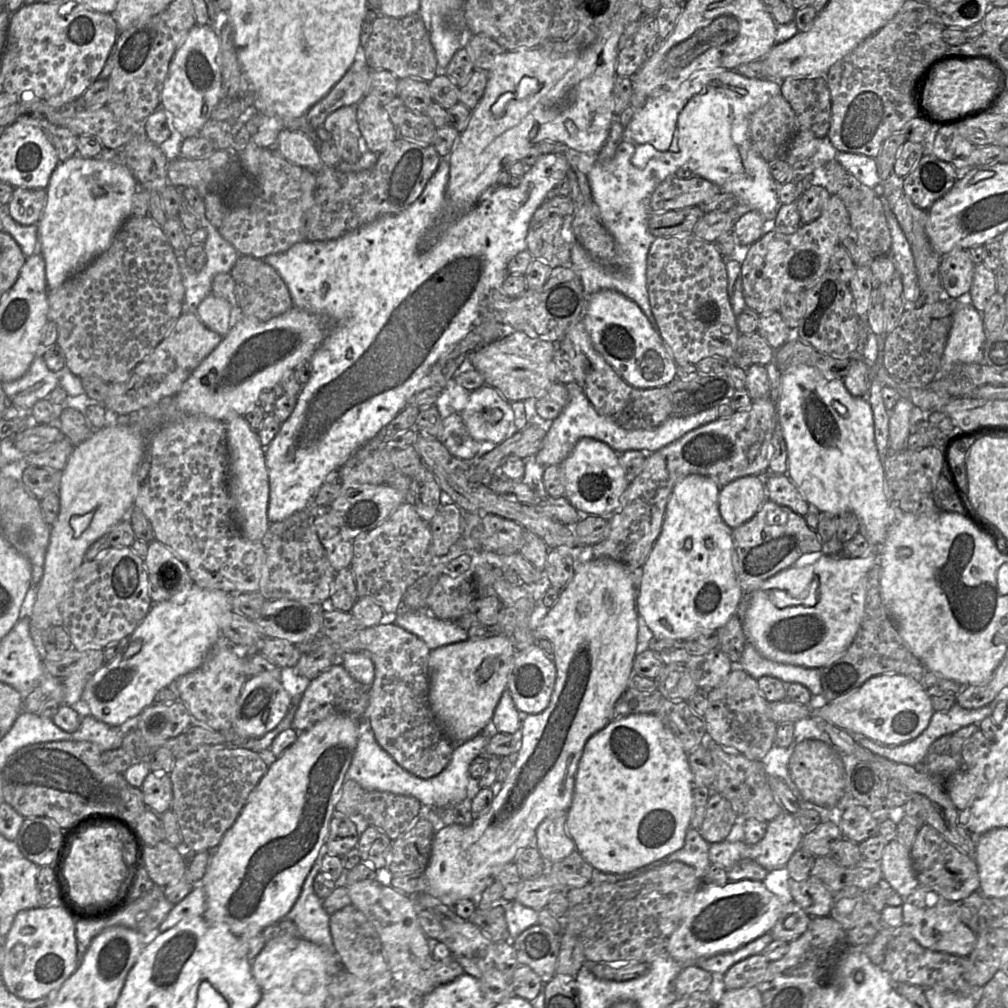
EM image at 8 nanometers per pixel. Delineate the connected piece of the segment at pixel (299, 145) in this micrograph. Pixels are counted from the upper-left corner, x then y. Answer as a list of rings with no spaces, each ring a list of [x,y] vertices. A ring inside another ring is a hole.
[[[280,130],[273,149],[276,149],[290,163],[313,172],[324,167],[318,152],[302,132]]]

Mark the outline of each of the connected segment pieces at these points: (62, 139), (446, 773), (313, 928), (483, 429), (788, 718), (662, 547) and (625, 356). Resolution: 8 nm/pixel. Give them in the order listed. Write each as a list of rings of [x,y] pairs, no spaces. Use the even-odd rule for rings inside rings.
[[[18,117],[19,122],[42,129],[54,146],[59,160],[65,161],[77,153],[78,135],[66,127],[50,123],[46,119]]]
[[[360,723],[360,736],[357,741],[351,764],[346,773],[346,779],[356,781],[366,791],[390,792],[393,794],[411,796],[427,808],[453,808],[459,806],[470,795],[471,780],[469,767],[479,755],[485,754],[489,737],[495,732],[491,726],[475,737],[457,743],[447,766],[436,776],[429,779],[419,778],[401,766],[377,743],[373,731]]]
[[[323,846],[303,883],[297,901],[286,918],[295,923],[301,937],[324,949],[333,950],[329,926],[330,915],[323,908],[323,900],[316,895],[313,889],[313,882],[320,872],[325,853],[326,850]]]
[[[487,385],[470,393],[460,414],[469,435],[485,447],[495,447],[517,432],[511,403]]]
[[[879,674],[869,678],[853,693],[840,700],[811,709],[789,701],[770,702],[770,717],[777,723],[796,722],[815,717],[830,722],[855,736],[864,736],[884,745],[899,745],[918,737],[928,726],[934,709],[932,697],[911,677],[903,674]]]
[[[690,474],[679,480],[673,487],[671,494],[667,500],[663,523],[660,533],[646,559],[642,568],[640,569],[640,585],[636,596],[636,611],[642,616],[646,625],[652,632],[653,636],[657,638],[673,639],[684,641],[691,636],[709,634],[717,631],[724,626],[731,616],[737,614],[737,608],[744,597],[744,593],[738,583],[737,576],[733,566],[733,541],[732,530],[722,520],[719,507],[718,498],[720,488],[712,479],[699,475]]]
[[[604,289],[589,296],[584,324],[594,348],[629,385],[641,388],[668,386],[676,378],[673,352],[655,331],[642,309],[620,292]]]

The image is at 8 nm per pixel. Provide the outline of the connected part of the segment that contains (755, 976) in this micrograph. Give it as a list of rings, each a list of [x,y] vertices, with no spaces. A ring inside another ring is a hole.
[[[761,953],[733,965],[724,975],[726,990],[758,987],[765,981],[770,961]]]

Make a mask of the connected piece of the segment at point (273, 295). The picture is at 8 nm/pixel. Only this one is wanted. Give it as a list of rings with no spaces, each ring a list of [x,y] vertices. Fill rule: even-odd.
[[[239,255],[230,272],[235,281],[237,307],[236,317],[252,318],[266,322],[280,316],[294,307],[290,292],[280,275],[262,259]]]

